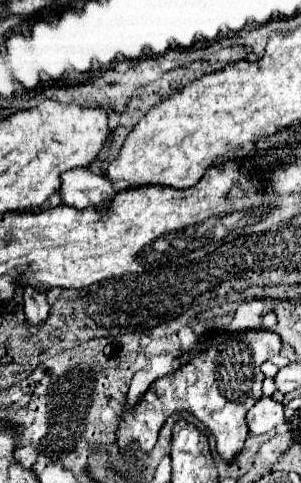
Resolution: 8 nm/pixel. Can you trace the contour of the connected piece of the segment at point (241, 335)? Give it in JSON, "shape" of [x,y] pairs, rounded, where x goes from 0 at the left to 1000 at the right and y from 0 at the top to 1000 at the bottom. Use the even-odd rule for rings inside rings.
{"shape":[[[874,679],[801,687],[761,683],[761,692],[741,683],[708,692],[701,704],[654,708],[648,716],[628,720],[628,729],[615,729],[621,741],[581,770],[522,783],[442,845],[409,849],[389,890],[389,915],[402,936],[415,936],[415,923],[429,923],[435,911],[462,915],[462,923],[482,936],[495,936],[515,923],[522,899],[548,878],[548,870],[581,853],[628,849],[661,874],[674,874],[708,894],[728,940],[748,952],[767,952],[801,936],[827,894],[827,886],[814,882],[814,857],[847,841],[847,832],[874,816],[867,795],[880,778],[867,770],[867,754],[900,745],[927,729],[934,729],[927,692]],[[721,745],[728,745],[728,787],[721,787]]]}

